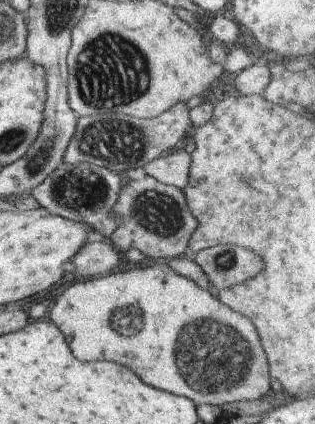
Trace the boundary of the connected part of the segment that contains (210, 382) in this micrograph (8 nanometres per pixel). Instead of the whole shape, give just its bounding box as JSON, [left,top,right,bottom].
[48,264,270,405]

